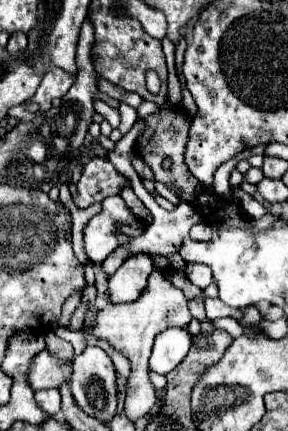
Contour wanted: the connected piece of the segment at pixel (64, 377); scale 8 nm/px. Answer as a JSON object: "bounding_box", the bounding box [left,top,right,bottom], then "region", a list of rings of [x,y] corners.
{"bounding_box":[29,350,71,392],"region":[[[47,350],[39,352],[29,364],[29,386],[33,392],[43,388],[59,388],[61,382],[67,382],[71,376],[71,360],[61,364]]]}

